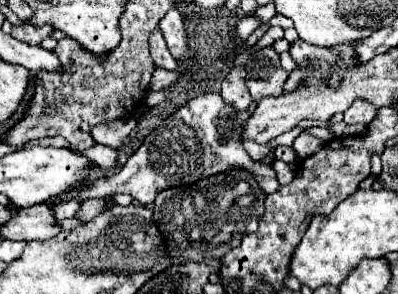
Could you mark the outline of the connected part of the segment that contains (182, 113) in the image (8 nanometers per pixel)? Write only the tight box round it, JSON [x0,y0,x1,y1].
[62,92,280,204]

